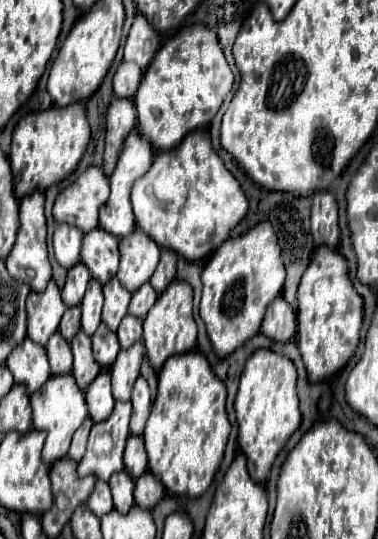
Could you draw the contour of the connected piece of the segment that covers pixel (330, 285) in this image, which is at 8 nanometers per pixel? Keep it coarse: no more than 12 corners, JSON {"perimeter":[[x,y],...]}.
{"perimeter":[[314,251],[298,285],[300,353],[312,383],[356,349],[362,297],[348,263]]}

